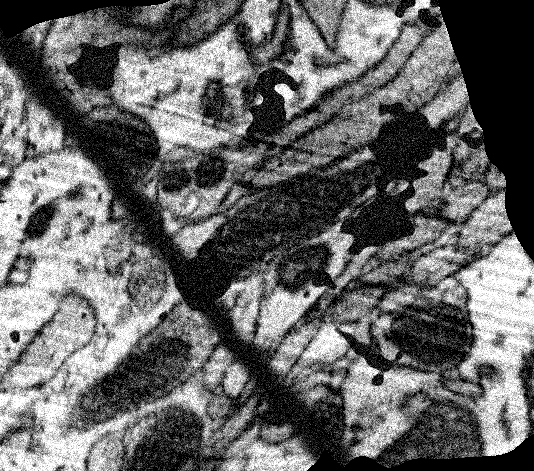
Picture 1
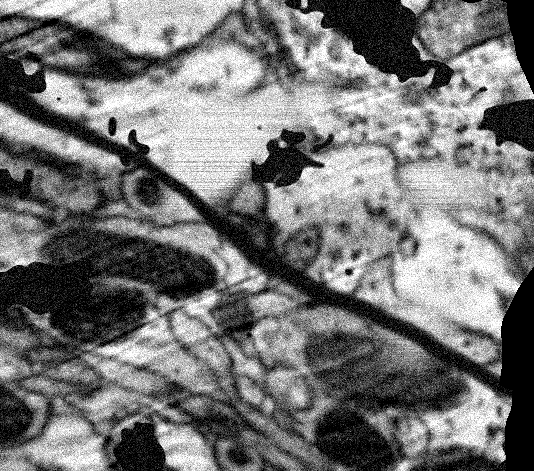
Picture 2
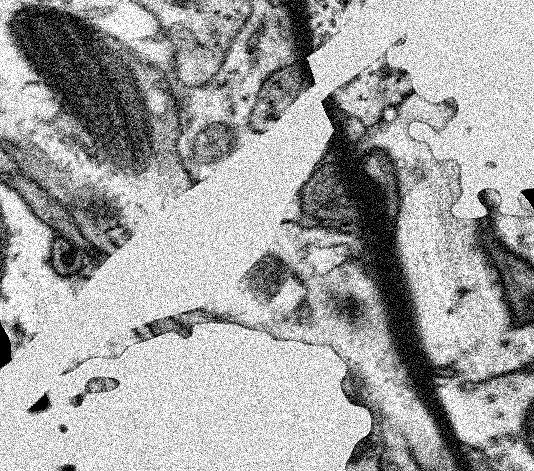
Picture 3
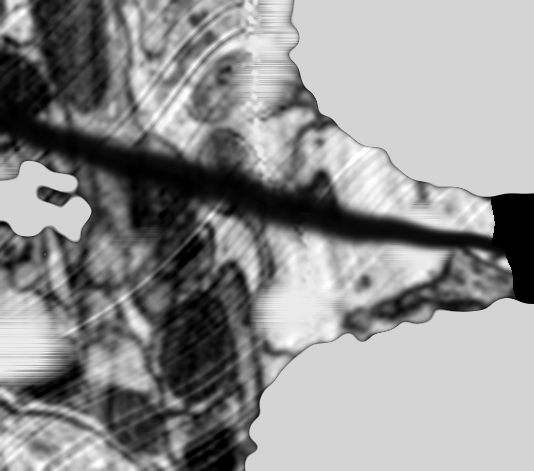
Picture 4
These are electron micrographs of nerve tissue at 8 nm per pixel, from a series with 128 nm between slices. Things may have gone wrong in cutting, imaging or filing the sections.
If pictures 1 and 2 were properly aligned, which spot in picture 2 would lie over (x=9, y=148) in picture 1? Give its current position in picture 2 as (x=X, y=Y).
(x=391, y=125)

